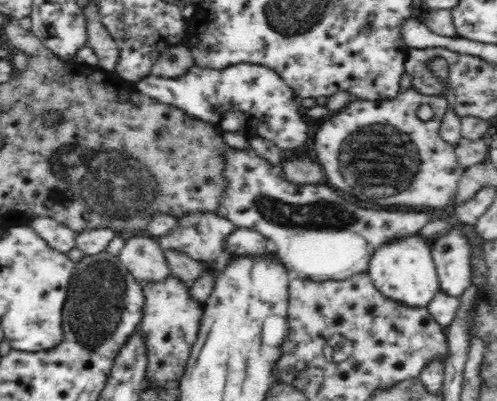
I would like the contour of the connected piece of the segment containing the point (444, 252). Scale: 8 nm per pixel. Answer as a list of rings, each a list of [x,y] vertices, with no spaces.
[[[448,231],[431,247],[440,291],[451,297],[461,297],[463,291],[473,285],[471,282],[470,241],[460,231]]]

